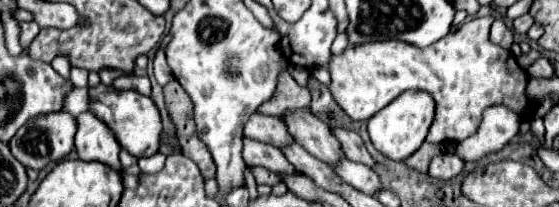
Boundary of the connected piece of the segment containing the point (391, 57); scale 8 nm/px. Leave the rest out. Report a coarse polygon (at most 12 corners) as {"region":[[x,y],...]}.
{"region":[[492,16],[426,48],[348,44],[332,98],[368,120],[426,90],[426,140],[462,142],[482,112],[528,116],[528,76],[490,42]]}

